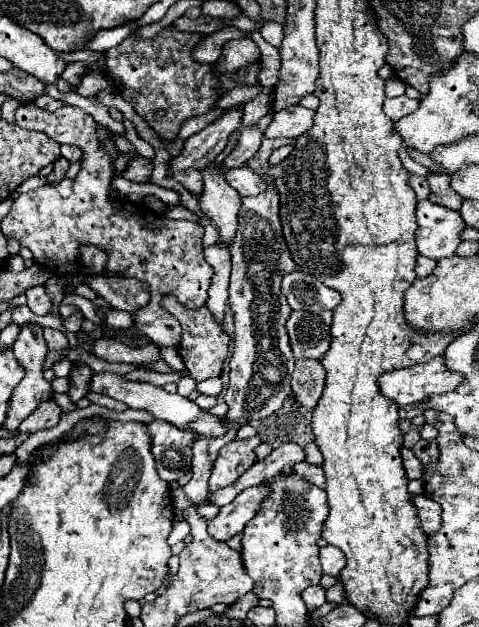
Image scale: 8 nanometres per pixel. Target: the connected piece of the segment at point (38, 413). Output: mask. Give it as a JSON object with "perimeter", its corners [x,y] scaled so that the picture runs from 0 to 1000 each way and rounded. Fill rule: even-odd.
{"perimeter":[[[94,640],[86,643],[44,678],[40,678],[40,687],[48,691],[73,691],[73,687],[86,687],[86,684],[102,684],[102,681],[115,681],[127,668],[127,649],[115,643],[115,640]]]}

